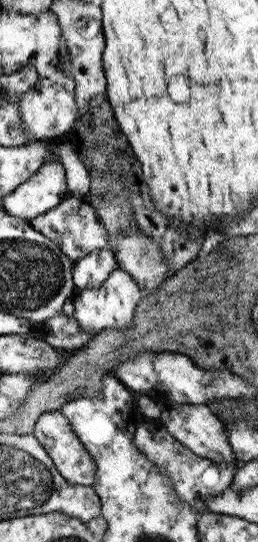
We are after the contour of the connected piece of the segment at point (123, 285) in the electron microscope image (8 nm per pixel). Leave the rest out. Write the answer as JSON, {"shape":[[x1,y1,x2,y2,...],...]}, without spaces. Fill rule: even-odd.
{"shape":[[118,267,105,279,100,289,79,290,73,299,73,315,80,322,81,328,93,337,106,328,124,331,132,325,134,309,142,296,134,278]]}

